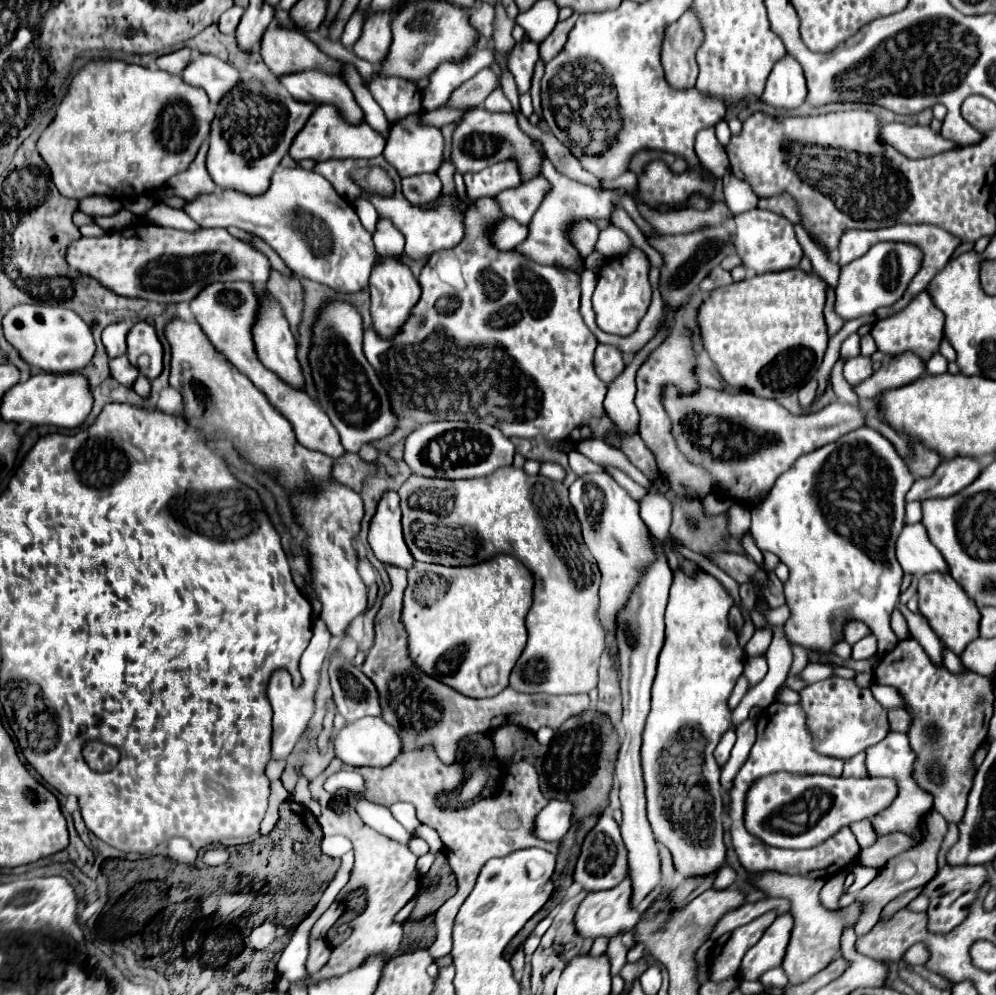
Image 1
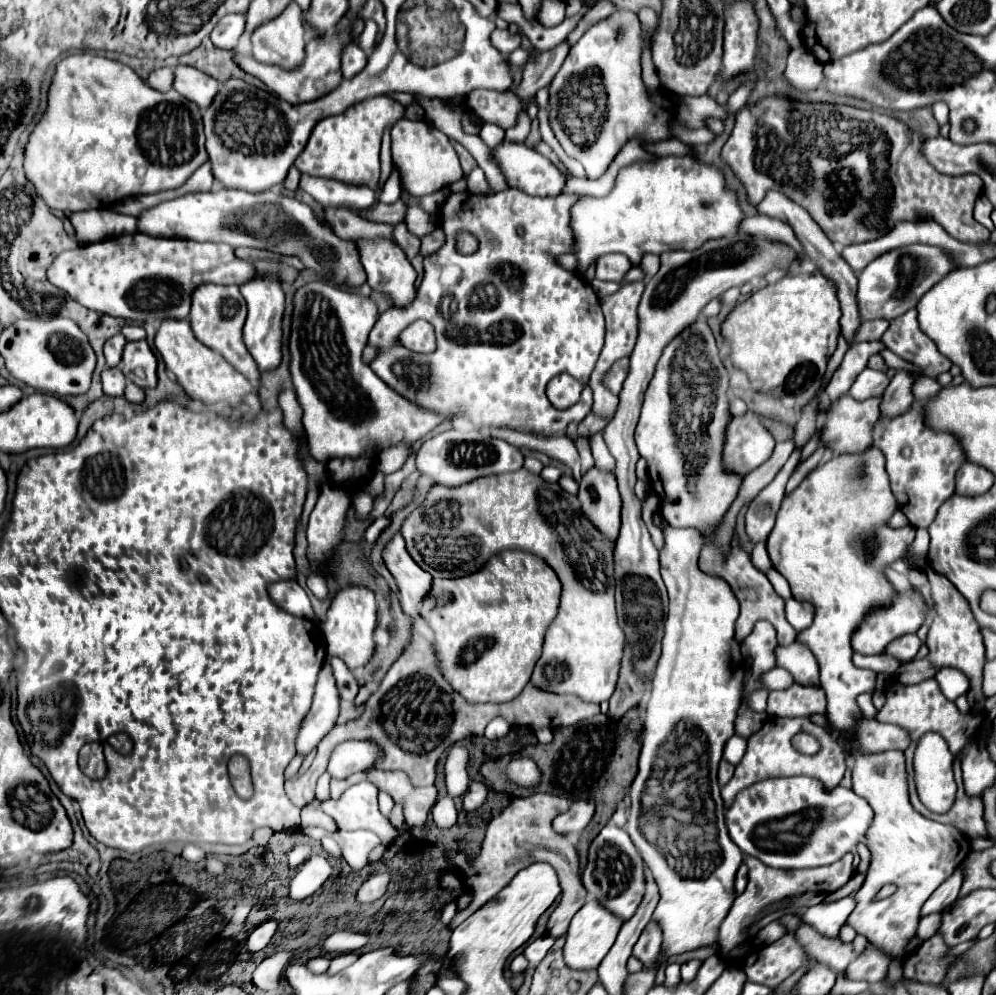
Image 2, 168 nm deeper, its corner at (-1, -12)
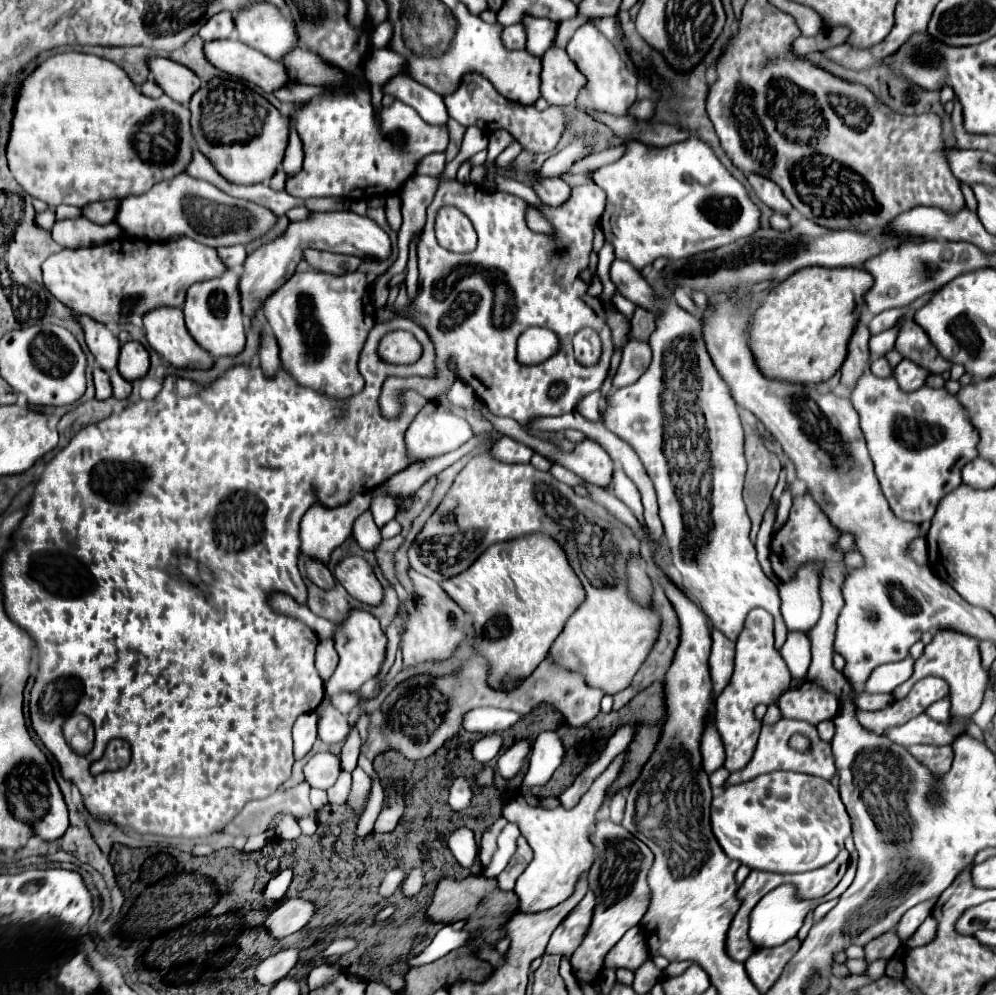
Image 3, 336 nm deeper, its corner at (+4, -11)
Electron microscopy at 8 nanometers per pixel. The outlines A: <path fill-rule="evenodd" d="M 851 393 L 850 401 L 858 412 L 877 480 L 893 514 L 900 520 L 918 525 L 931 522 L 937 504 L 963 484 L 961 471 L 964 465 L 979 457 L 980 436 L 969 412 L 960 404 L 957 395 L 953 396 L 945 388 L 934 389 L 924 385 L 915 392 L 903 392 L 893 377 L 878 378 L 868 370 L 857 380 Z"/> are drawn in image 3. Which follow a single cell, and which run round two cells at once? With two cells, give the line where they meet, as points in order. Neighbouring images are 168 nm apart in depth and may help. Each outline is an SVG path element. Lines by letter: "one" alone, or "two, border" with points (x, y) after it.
A: one

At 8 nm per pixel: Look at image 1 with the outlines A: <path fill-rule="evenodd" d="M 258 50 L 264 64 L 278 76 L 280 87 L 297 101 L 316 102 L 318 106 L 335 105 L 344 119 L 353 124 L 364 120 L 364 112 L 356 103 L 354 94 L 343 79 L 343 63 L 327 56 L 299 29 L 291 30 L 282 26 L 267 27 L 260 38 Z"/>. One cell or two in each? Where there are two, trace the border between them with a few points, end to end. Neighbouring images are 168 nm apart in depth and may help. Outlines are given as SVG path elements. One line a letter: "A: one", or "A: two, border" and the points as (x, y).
A: two, border (278, 76), (317, 67), (335, 73), (342, 79)

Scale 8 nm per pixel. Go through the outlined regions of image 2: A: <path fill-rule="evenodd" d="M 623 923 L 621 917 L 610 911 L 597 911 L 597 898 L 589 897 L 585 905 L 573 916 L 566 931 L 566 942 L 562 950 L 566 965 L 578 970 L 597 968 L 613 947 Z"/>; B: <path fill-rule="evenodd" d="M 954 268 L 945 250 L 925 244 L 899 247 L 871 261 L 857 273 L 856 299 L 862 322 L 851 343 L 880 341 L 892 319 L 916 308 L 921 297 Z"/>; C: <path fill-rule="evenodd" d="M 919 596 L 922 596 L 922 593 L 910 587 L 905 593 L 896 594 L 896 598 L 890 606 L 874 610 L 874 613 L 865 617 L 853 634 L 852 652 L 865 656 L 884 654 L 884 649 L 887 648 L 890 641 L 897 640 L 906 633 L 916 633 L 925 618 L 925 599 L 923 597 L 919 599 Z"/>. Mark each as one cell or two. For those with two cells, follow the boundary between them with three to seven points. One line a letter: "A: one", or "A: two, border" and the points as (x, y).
A: one
B: two, border (862, 321), (881, 318), (888, 322)
C: one

